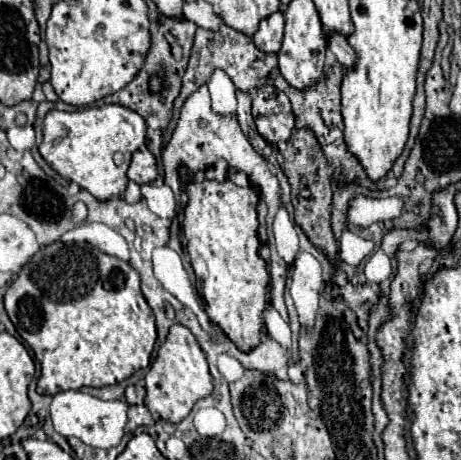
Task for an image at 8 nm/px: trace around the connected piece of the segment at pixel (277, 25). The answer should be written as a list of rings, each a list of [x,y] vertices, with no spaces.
[[[275,11],[259,23],[257,33],[253,35],[253,43],[263,53],[277,53],[281,47],[281,33],[283,33],[283,13]]]

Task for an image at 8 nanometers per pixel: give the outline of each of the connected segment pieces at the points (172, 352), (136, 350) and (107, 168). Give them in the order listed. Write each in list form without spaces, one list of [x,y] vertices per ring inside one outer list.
[[[173,325],[169,329],[165,343],[157,351],[157,359],[153,361],[149,373],[145,375],[145,389],[147,389],[145,397],[147,409],[151,413],[159,413],[159,417],[169,423],[183,421],[189,415],[195,401],[211,395],[213,377],[209,373],[205,353],[199,347],[195,335],[187,327]]]
[[[61,241],[41,247],[37,257],[21,269],[5,293],[9,319],[41,363],[37,393],[55,395],[59,391],[81,389],[85,385],[107,387],[121,383],[135,371],[149,365],[157,331],[153,311],[149,309],[139,283],[139,273],[129,263],[101,253],[97,247],[65,245]]]
[[[121,105],[83,107],[77,111],[51,109],[43,121],[39,153],[65,179],[79,183],[101,201],[121,197],[127,185],[127,167],[133,151],[145,145],[145,119]]]

